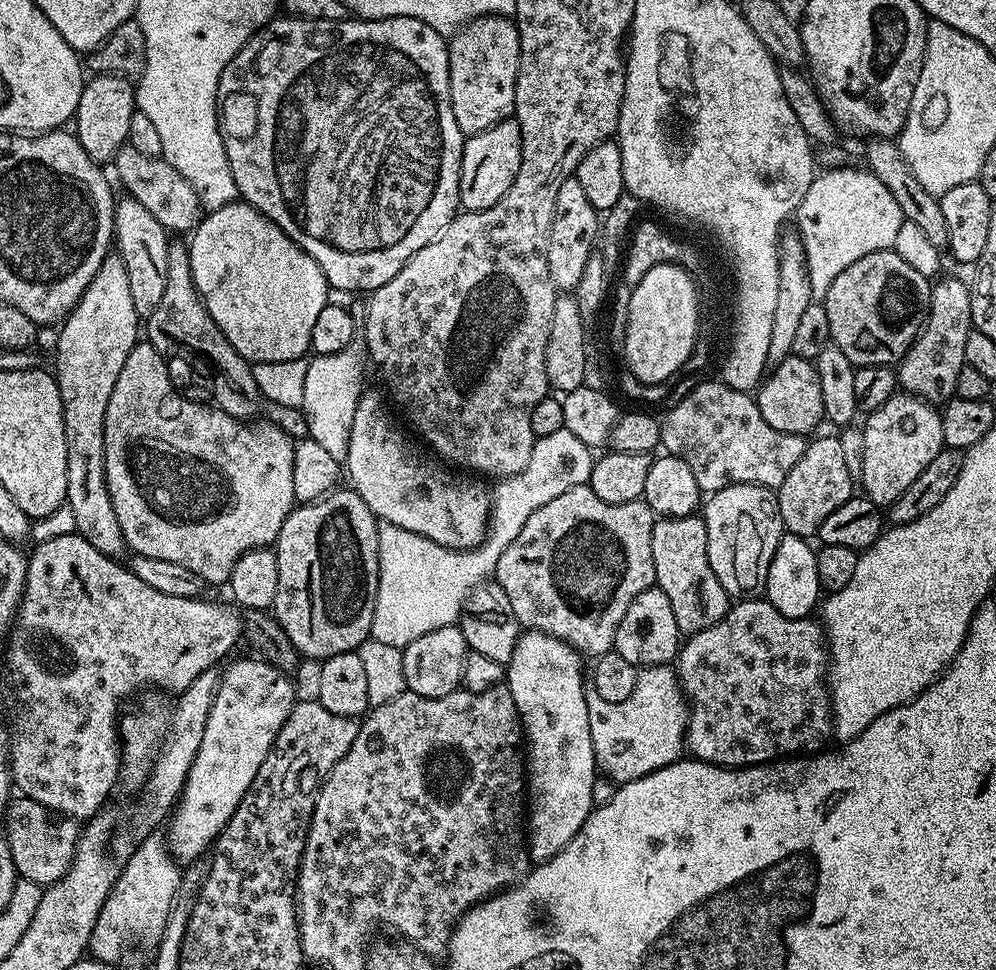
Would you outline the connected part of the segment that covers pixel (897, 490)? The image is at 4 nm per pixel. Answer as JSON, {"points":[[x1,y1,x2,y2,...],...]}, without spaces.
{"points":[[897,394,890,397,878,410,867,413,865,420,868,421,863,421,862,427,866,438,866,458,863,459,859,483,864,486,862,492,868,499,881,506,889,506,922,474,922,470,929,466,934,456,945,449,942,418,940,412,927,400,919,400,916,396,907,394]]}

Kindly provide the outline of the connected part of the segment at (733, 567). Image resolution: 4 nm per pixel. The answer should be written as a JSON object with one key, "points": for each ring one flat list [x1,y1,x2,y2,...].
{"points":[[731,484,711,493,703,501,702,515,710,566,729,597,748,598,759,593,766,582,774,550,786,529,776,501,776,492,757,484]]}

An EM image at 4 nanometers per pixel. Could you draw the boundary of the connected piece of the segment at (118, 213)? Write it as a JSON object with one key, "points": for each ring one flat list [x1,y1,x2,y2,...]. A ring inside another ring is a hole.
{"points":[[130,195,124,200,117,199,114,204,114,248,119,252,122,262,126,262,126,274,130,277,130,295,134,310,142,318,154,314,158,302,162,302,162,293,166,286,166,254,170,243,169,233]]}

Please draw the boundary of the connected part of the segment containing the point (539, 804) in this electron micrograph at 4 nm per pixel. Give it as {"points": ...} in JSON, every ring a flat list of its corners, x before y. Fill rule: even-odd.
{"points":[[524,630,521,631,520,639,514,646,514,654,506,665,506,686,516,703,516,715,520,718,522,736,526,741,526,832,534,832,536,844,544,844,544,861,549,860,552,856,557,856,568,845,570,838,574,838,574,834,578,834,578,830,584,824,586,818,592,815,594,811,591,794,598,775,598,765,596,751,590,738,590,718,588,717,590,696,586,691,586,664,584,668,583,662,585,663,581,653,577,652,565,640,561,640,559,636,551,635,544,630]]}

